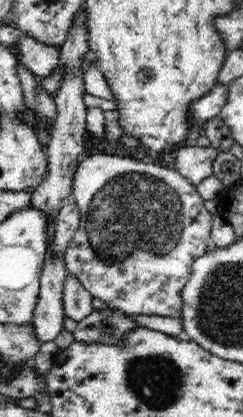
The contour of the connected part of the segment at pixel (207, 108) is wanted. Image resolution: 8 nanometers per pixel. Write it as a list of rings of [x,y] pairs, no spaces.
[[[217,86],[202,98],[189,103],[189,109],[187,109],[187,116],[191,120],[189,134],[194,138],[205,136],[204,126],[220,115],[225,103],[225,95],[227,95],[227,86]]]

